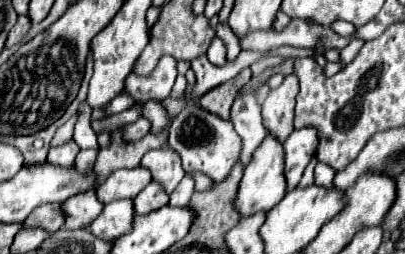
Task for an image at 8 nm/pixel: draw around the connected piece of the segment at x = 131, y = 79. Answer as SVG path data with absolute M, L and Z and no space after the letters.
M163 55L151 75L131 73L125 81L125 91L135 101L149 101L149 99L165 101L173 89L175 77L177 77L175 59L171 55Z

